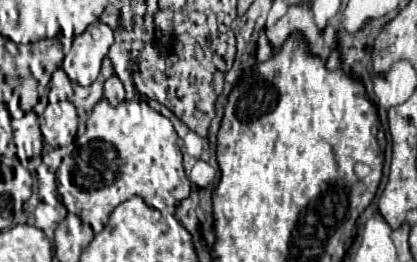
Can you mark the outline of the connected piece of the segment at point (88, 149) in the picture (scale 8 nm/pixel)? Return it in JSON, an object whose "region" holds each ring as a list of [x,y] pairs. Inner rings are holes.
{"region":[[[102,98],[90,112],[86,120],[86,134],[78,138],[74,158],[70,158],[68,164],[68,170],[64,170],[62,160],[56,172],[64,204],[68,204],[68,198],[74,198],[74,210],[70,206],[70,212],[76,212],[84,222],[88,222],[96,234],[106,226],[112,210],[132,196],[142,196],[148,206],[156,210],[166,210],[176,206],[190,194],[190,180],[182,166],[182,152],[178,146],[176,130],[166,116],[152,110],[146,102],[120,102],[118,106],[110,106],[108,100]]]}

